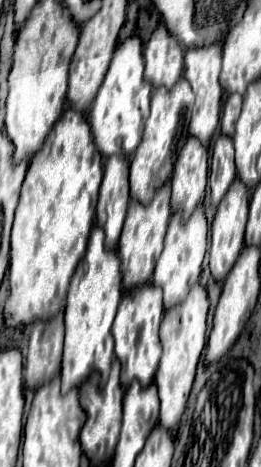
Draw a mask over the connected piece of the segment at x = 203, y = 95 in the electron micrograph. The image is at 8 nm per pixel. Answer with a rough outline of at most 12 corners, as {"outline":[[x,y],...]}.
{"outline":[[221,45],[185,53],[189,133],[209,145],[221,113]]}

